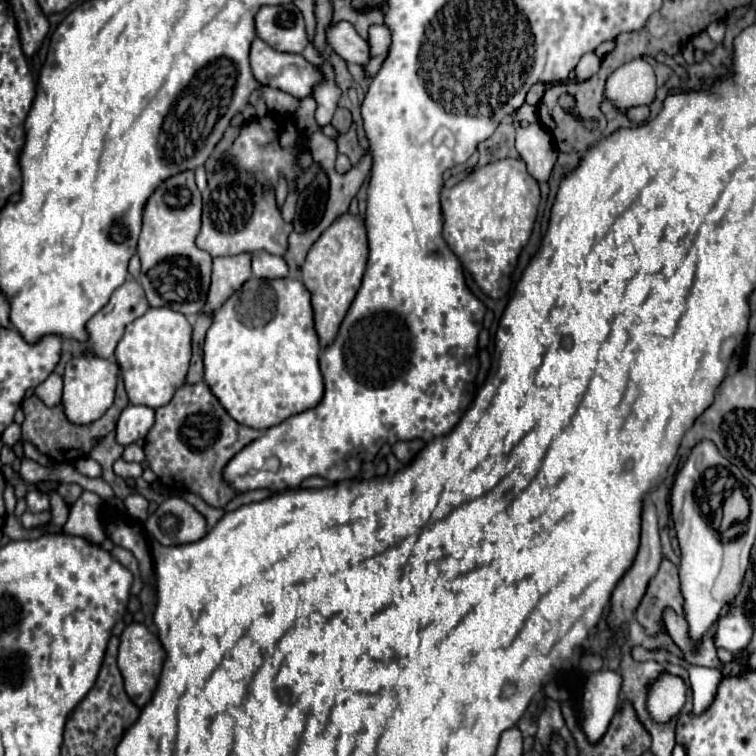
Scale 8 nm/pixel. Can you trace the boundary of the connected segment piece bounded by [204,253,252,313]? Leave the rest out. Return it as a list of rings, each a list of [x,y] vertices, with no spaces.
[[[250,253],[230,255],[230,257],[216,257],[212,267],[212,285],[208,291],[208,301],[204,313],[214,313],[224,305],[224,301],[242,287],[252,277],[250,269]]]

